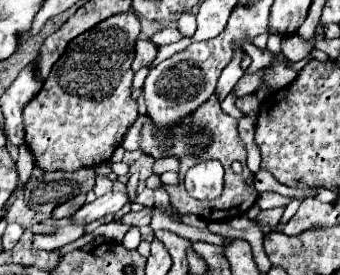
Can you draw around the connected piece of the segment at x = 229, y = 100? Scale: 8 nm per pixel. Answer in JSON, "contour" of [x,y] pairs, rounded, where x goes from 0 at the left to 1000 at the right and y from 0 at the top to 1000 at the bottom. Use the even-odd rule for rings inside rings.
{"contour":[[[682,331],[650,375],[650,393],[662,411],[703,436],[718,422],[718,415],[694,389],[691,371],[694,353],[688,345],[688,335]]]}

